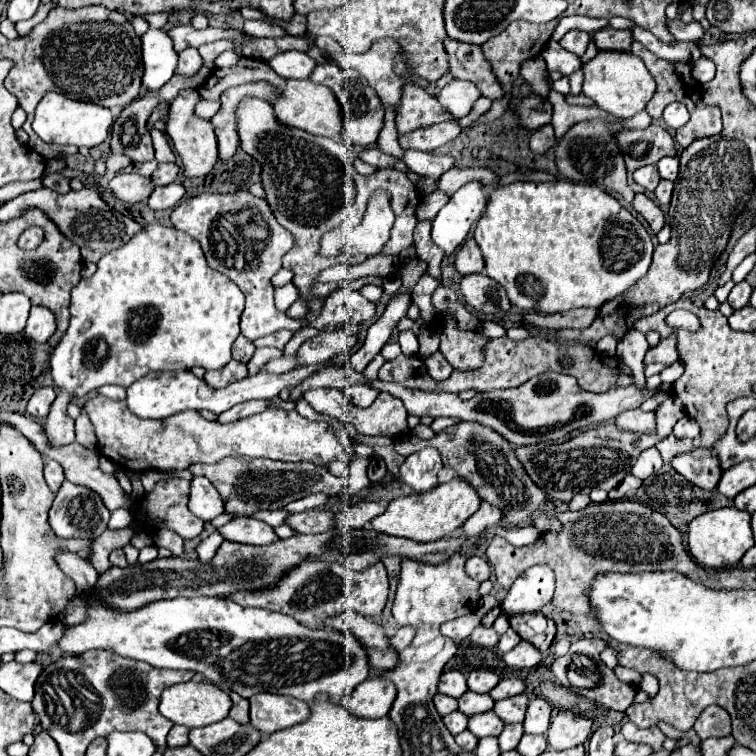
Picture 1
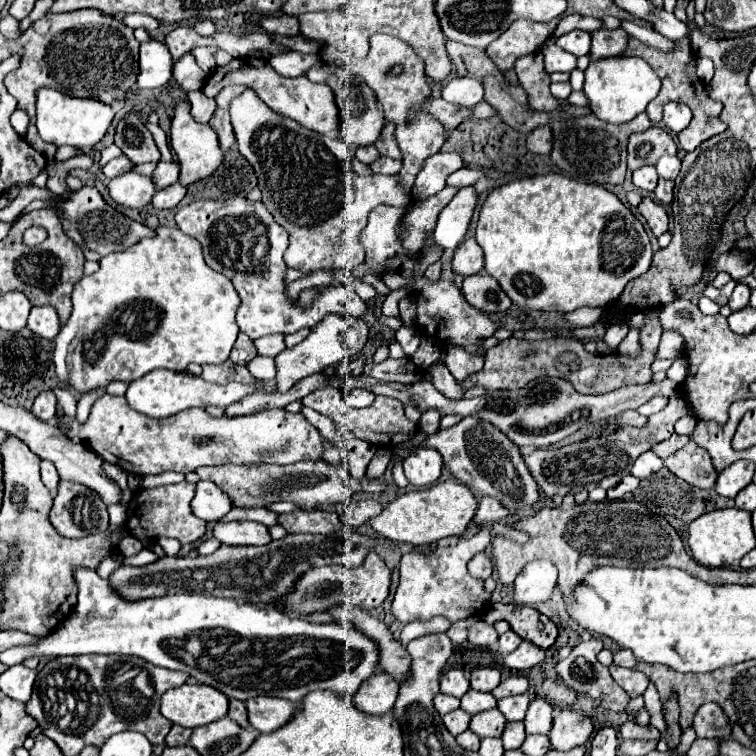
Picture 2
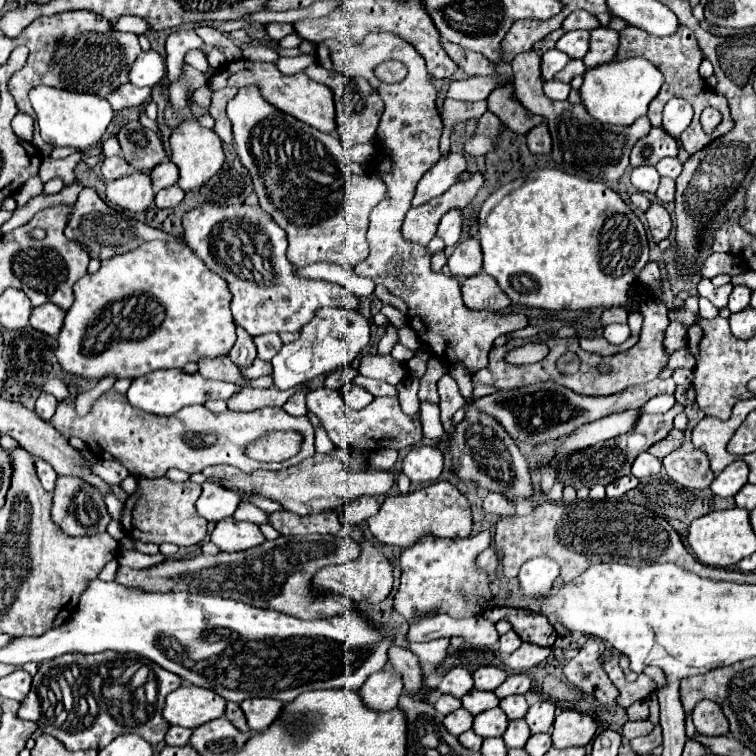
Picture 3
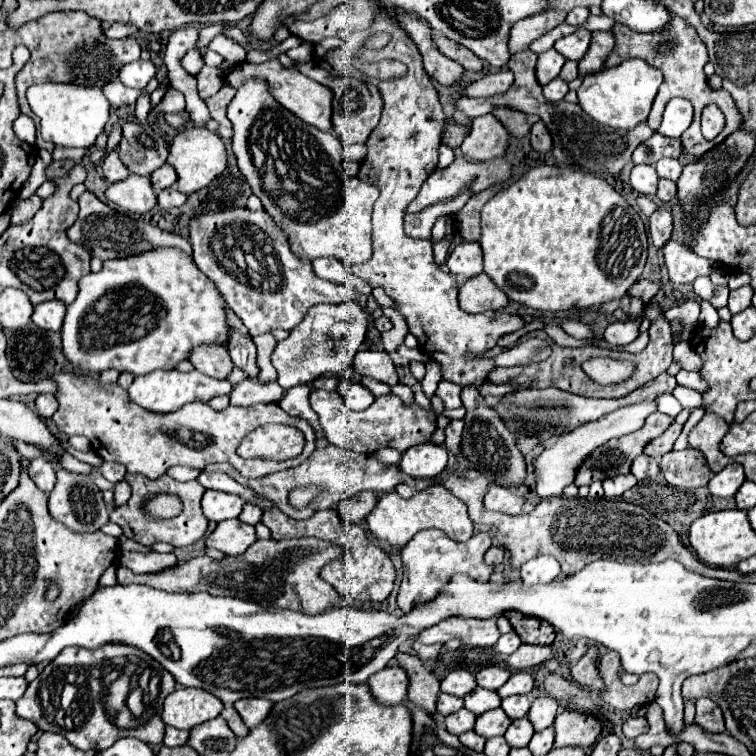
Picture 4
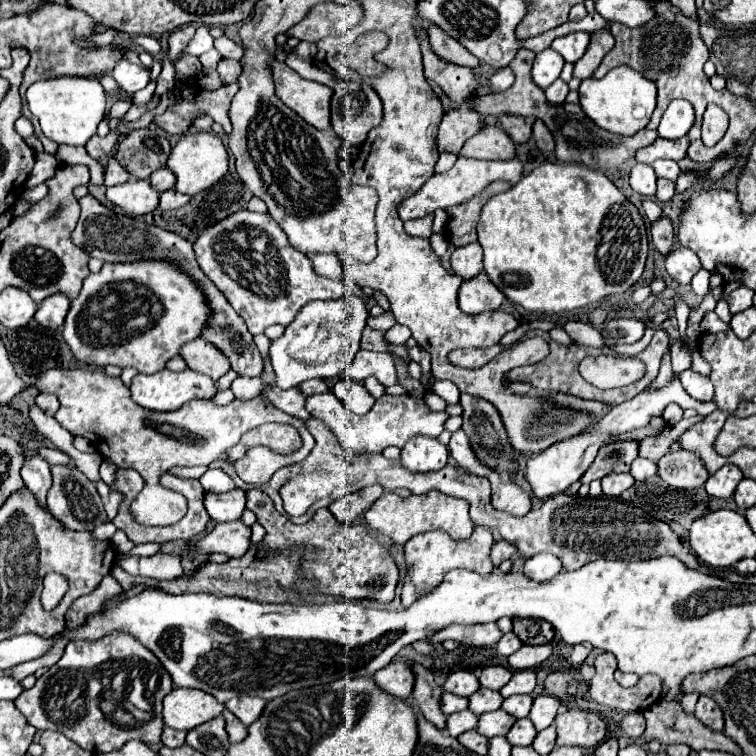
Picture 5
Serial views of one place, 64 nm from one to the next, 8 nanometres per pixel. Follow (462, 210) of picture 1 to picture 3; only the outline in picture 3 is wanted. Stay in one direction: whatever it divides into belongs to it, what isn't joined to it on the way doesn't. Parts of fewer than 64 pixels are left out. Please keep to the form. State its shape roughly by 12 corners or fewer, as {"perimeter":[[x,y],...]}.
{"perimeter":[[452,208],[442,216],[436,236],[456,246],[462,236],[464,212]]}

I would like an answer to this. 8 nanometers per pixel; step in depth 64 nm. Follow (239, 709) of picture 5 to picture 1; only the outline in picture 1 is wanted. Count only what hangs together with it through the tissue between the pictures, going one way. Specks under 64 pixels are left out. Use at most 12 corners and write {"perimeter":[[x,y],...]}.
{"perimeter":[[294,696],[250,698],[250,724],[272,734],[310,716]]}

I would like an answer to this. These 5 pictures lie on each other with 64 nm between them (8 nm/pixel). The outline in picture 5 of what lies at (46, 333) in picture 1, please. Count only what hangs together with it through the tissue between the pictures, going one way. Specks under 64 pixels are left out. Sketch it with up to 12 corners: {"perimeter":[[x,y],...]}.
{"perimeter":[[64,294],[38,304],[34,320],[44,328],[64,324],[70,300]]}

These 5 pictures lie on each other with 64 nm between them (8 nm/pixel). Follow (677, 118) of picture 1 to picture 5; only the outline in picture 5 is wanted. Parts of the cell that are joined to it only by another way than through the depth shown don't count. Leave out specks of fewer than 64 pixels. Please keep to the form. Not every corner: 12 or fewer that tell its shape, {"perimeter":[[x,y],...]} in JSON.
{"perimeter":[[672,100],[658,136],[676,140],[694,124],[688,100]]}

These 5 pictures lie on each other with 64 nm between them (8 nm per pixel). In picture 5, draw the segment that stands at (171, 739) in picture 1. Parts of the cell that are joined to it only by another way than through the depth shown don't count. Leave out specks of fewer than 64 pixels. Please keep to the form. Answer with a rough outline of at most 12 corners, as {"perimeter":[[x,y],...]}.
{"perimeter":[[164,728],[162,744],[168,748],[182,746],[186,732]]}

